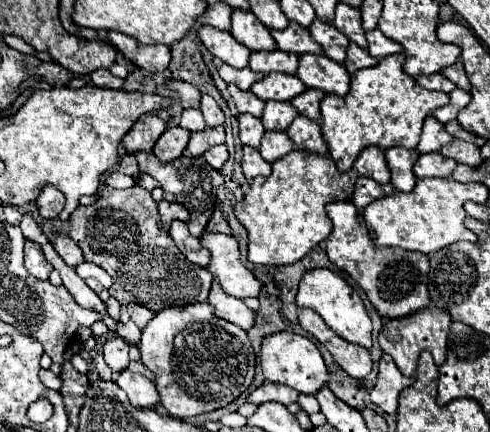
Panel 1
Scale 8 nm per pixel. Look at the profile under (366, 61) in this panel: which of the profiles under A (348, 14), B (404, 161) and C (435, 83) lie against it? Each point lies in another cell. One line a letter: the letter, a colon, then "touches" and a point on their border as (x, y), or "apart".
A: touches (358, 45)
B: apart
C: apart

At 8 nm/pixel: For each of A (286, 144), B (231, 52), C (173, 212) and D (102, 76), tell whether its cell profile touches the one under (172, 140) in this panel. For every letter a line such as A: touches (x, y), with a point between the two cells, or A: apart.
A: apart
B: apart
C: apart
D: apart

